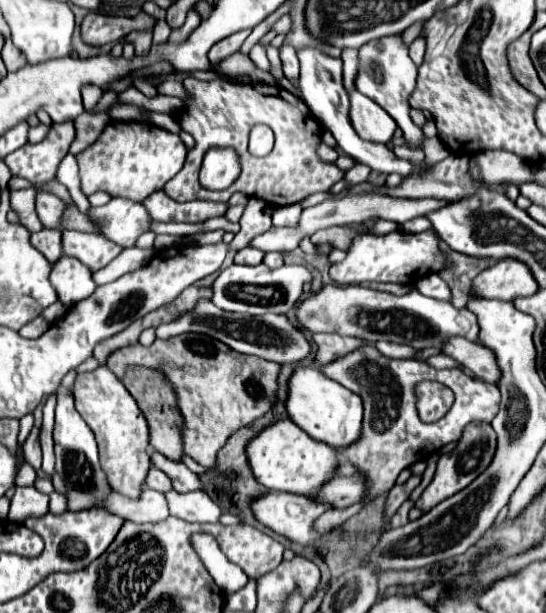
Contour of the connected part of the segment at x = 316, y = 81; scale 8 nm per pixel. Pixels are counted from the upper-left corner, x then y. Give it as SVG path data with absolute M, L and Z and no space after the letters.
M305 48L299 52L299 62L301 62L301 78L299 78L299 86L303 92L303 102L309 106L309 110L313 112L313 116L331 130L331 134L335 136L337 144L341 146L341 150L345 154L349 154L351 158L355 158L359 164L369 166L371 170L377 172L397 172L401 176L407 174L417 174L417 170L425 170L425 162L421 164L411 164L409 160L401 160L397 158L391 148L387 148L385 144L375 144L375 142L367 142L361 140L357 136L357 132L351 126L349 120L349 92L343 86L343 62L339 58L329 58L325 54L321 54L317 48Z

